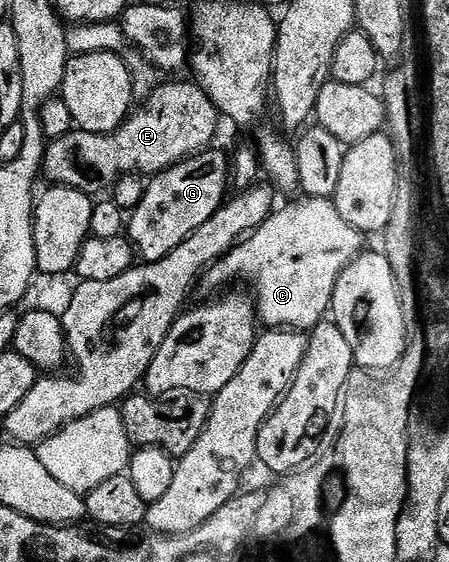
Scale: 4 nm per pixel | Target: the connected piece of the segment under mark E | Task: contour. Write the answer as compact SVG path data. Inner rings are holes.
M159 83L145 97L146 105L131 111L111 135L71 130L68 135L49 141L46 146L45 179L50 179L49 183L54 186L95 194L112 187L121 178L122 172L157 174L195 156L197 152L207 151L218 132L220 113L197 83L189 83Z

